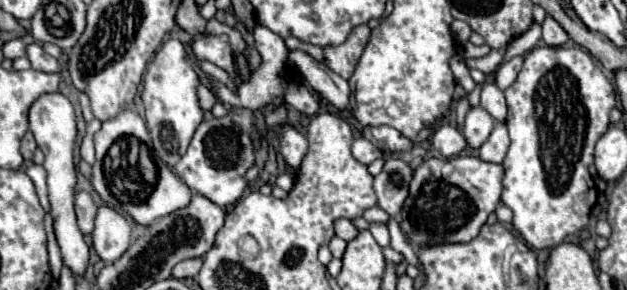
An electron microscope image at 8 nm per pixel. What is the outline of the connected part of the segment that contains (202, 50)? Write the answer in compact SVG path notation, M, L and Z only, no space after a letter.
M203 34L201 38L193 42L193 50L199 60L209 60L221 66L223 70L227 70L231 78L237 78L235 64L233 64L233 50L227 42L227 36L205 36Z

